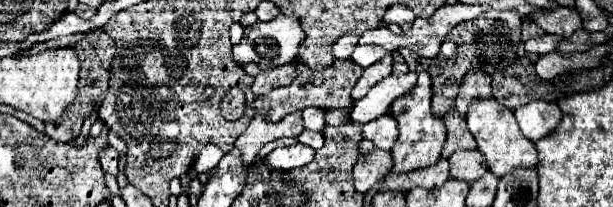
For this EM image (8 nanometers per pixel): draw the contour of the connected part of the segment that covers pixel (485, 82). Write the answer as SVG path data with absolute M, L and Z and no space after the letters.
M471 72L463 78L459 94L455 98L455 110L465 118L467 106L475 98L491 98L491 78L483 72Z

